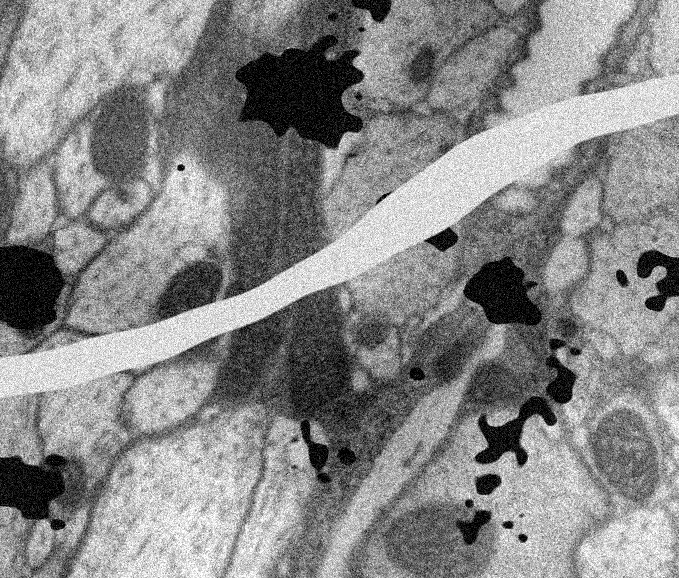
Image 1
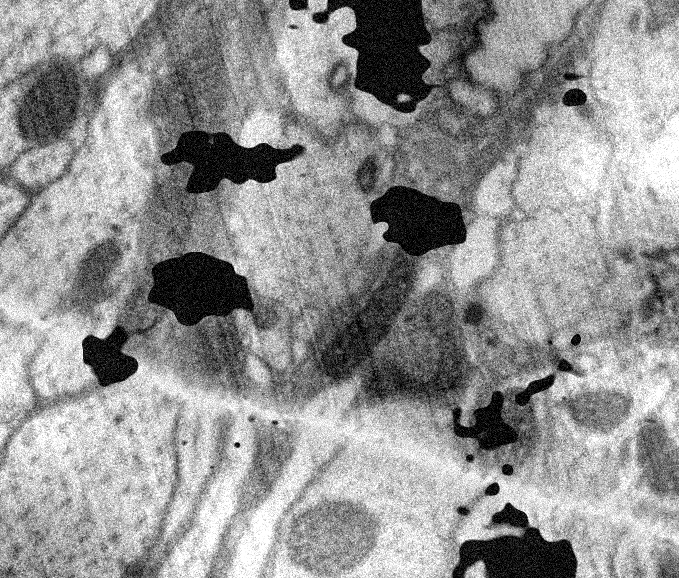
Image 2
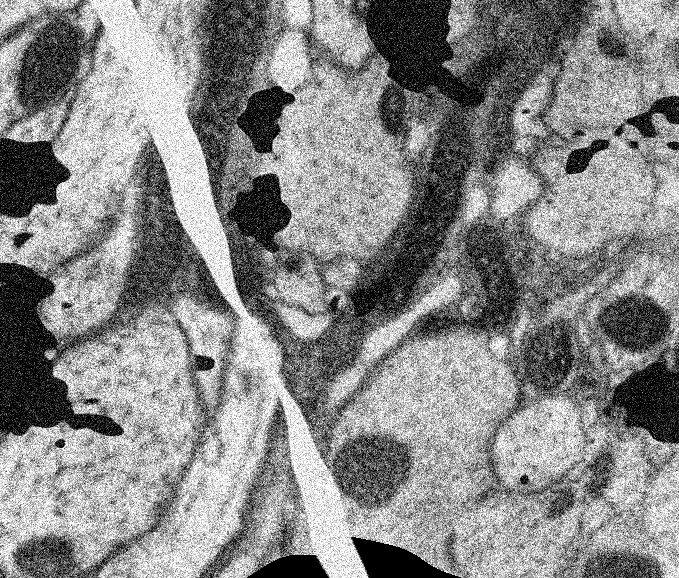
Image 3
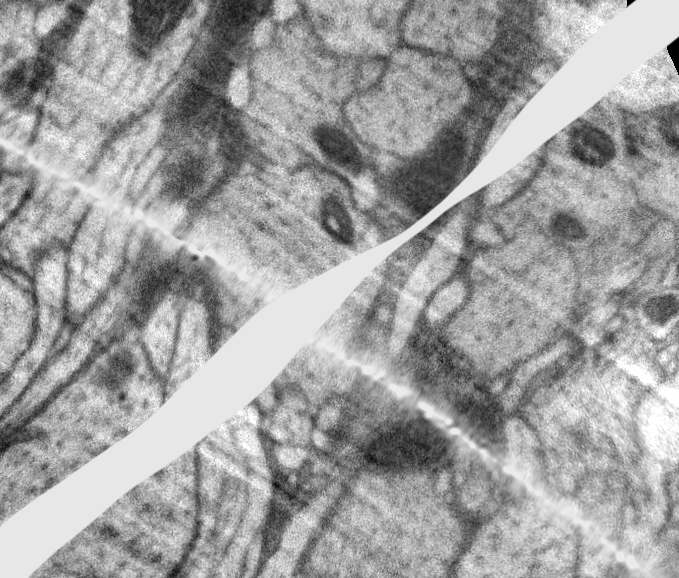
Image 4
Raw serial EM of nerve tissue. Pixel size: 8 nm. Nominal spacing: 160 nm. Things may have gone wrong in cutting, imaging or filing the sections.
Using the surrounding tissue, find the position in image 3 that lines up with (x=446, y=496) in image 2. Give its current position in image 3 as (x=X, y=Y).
(x=483, y=418)

